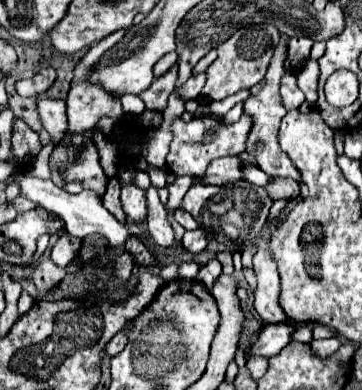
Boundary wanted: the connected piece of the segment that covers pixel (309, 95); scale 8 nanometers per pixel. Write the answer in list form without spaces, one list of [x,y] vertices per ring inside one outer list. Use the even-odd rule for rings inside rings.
[[[307,60],[297,72],[297,84],[303,90],[306,101],[310,105],[314,105],[318,99],[317,88],[319,84],[319,66],[315,60]]]

